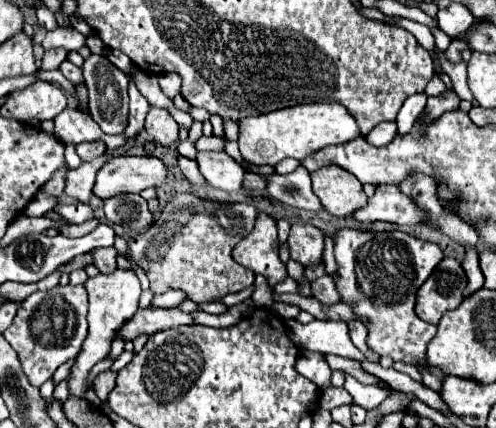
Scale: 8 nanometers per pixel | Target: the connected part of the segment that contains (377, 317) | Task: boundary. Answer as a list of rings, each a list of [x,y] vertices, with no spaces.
[[[339,229],[335,233],[337,277],[333,277],[333,281],[341,295],[341,303],[349,305],[357,319],[367,327],[367,347],[379,355],[393,357],[395,361],[423,367],[439,381],[447,375],[427,365],[427,343],[437,333],[437,325],[425,323],[415,315],[415,295],[441,259],[443,251],[439,245],[403,231],[373,233]]]

